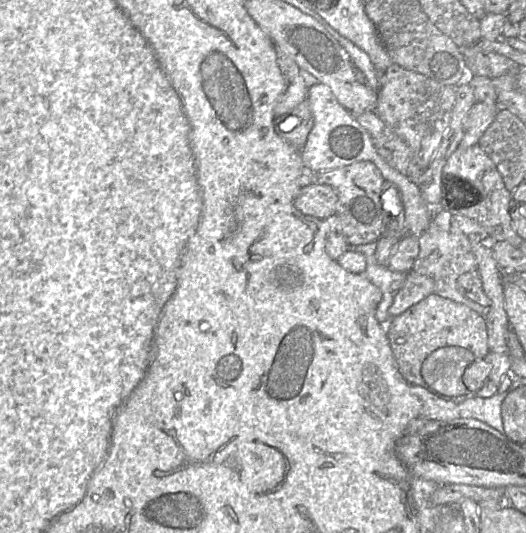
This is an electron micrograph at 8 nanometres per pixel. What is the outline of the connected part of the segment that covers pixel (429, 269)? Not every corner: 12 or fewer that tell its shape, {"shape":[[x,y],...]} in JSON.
{"shape":[[436,210],[418,238],[413,271],[435,295],[485,318],[487,309],[457,287],[477,270],[471,242],[454,215]]}

